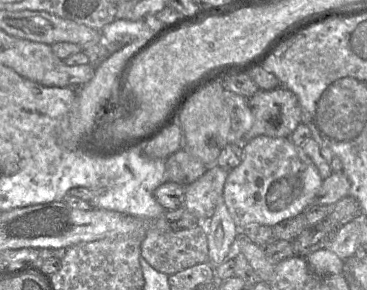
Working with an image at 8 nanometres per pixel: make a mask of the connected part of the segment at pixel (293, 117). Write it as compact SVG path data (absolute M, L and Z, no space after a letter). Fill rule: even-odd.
M281 86L274 90L258 90L248 99L248 106L253 123L243 137L243 143L261 135L289 137L301 123L296 95Z

